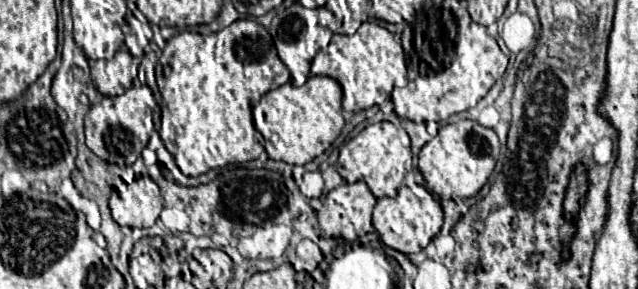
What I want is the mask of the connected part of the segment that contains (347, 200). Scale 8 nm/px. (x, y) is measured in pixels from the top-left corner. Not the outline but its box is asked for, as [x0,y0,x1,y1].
[328,181,376,235]

